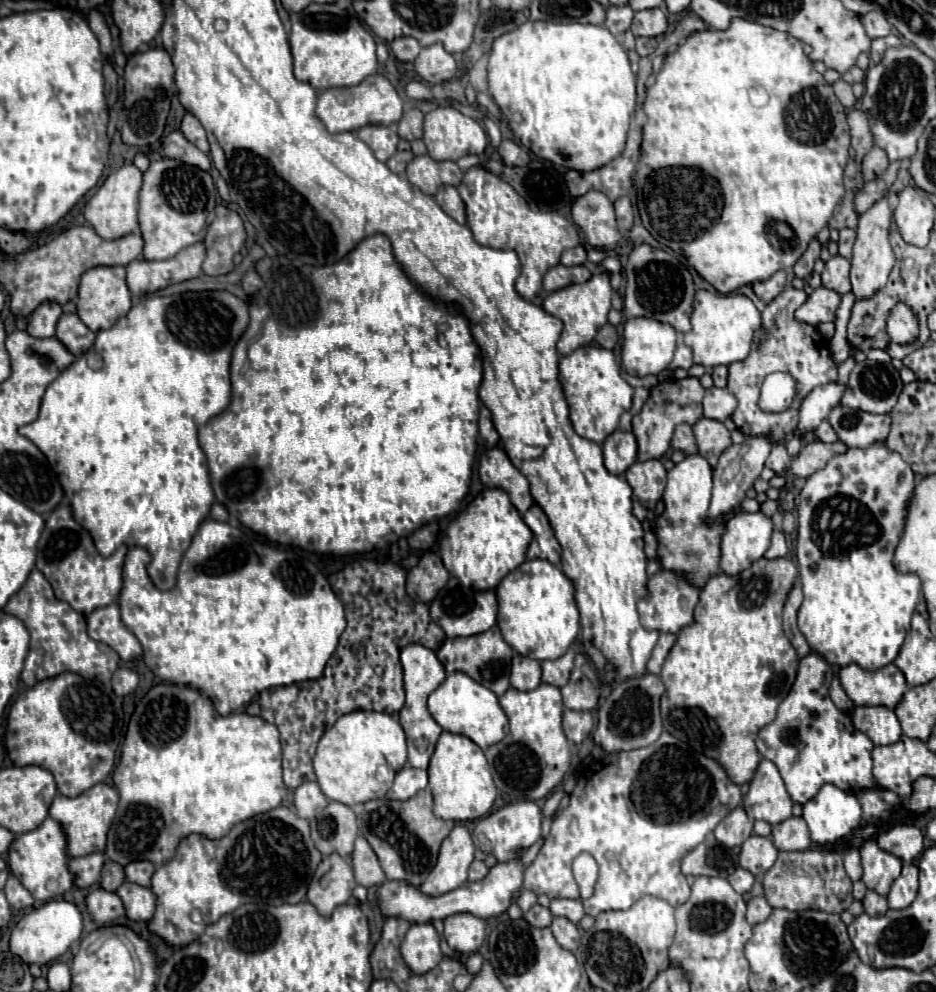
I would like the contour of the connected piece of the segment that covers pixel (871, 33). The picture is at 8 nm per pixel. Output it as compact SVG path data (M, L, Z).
M866 13L860 17L864 29L866 29L866 35L870 39L880 39L880 37L888 37L892 33L892 27L890 23L882 17L882 13Z

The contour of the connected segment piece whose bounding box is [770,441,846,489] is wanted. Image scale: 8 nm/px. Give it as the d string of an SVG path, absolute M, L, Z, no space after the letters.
M812 441L808 445L804 445L800 449L800 453L792 459L790 467L786 469L786 475L774 475L770 479L770 485L776 489L784 489L786 485L790 485L794 479L806 479L810 477L814 471L822 469L822 465L826 465L826 461L844 451L846 445L844 443L834 443L832 447L822 443L822 441Z

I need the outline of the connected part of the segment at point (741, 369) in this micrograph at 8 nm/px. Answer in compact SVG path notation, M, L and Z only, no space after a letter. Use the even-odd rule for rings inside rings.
M786 289L762 311L762 327L754 333L750 355L744 361L732 363L728 367L728 391L738 399L738 407L732 413L732 421L746 437L756 437L762 433L774 433L774 439L782 437L782 433L790 433L798 425L800 399L794 399L792 405L782 413L766 413L758 407L760 387L770 373L782 371L794 377L796 381L796 397L806 397L814 387L824 385L826 381L838 379L838 369L832 363L832 355L828 349L828 339L820 335L820 331L808 323L794 321L794 309L806 301L806 293L798 289Z

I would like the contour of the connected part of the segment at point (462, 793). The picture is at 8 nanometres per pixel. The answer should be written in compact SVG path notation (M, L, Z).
M444 731L438 739L436 751L428 767L428 787L434 795L434 815L444 821L464 823L470 819L484 817L496 799L496 785L492 781L490 765L482 749L464 735Z

